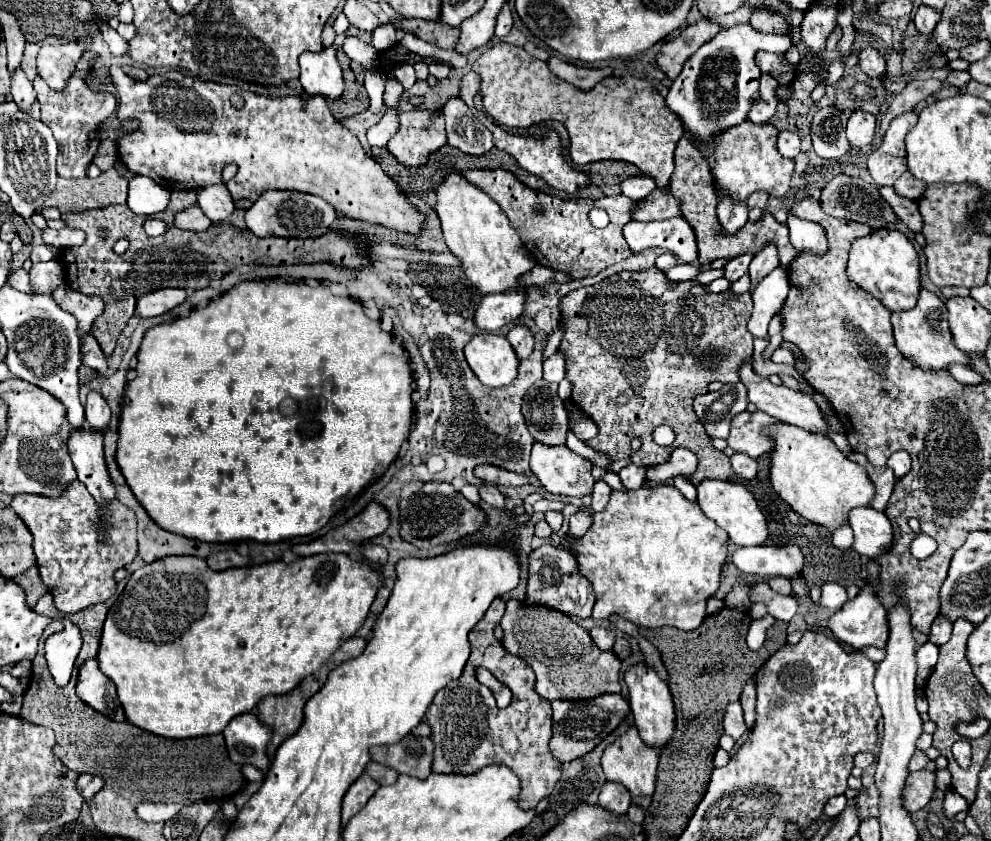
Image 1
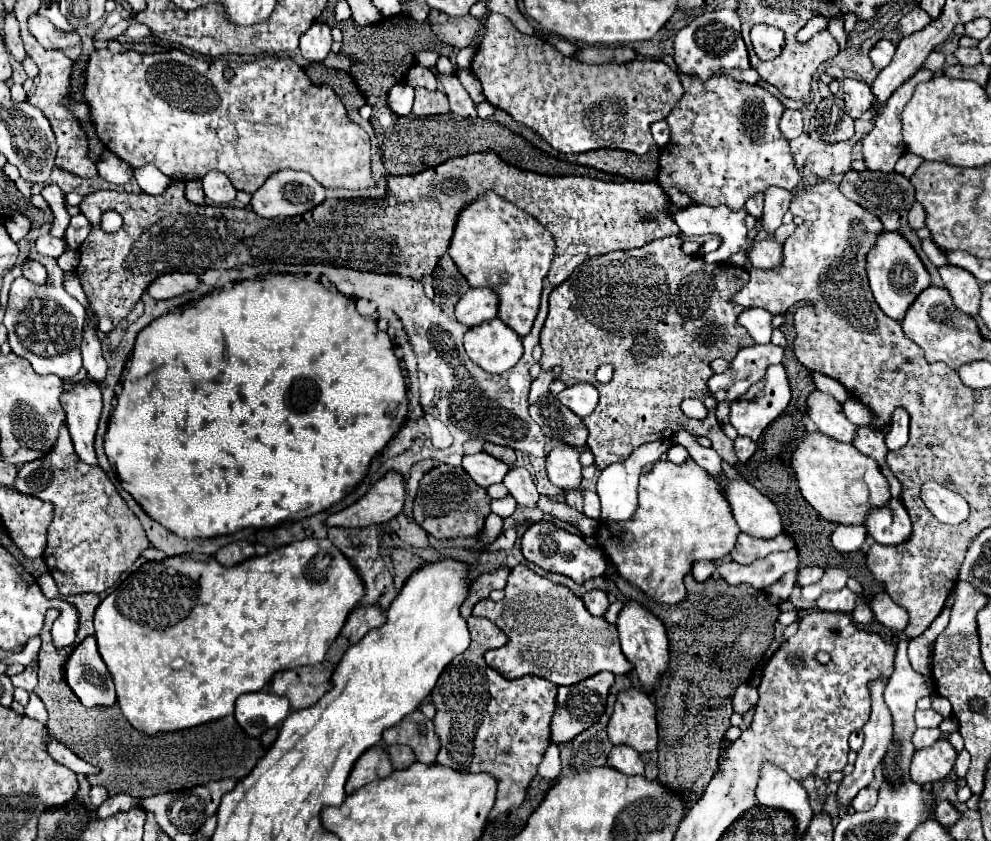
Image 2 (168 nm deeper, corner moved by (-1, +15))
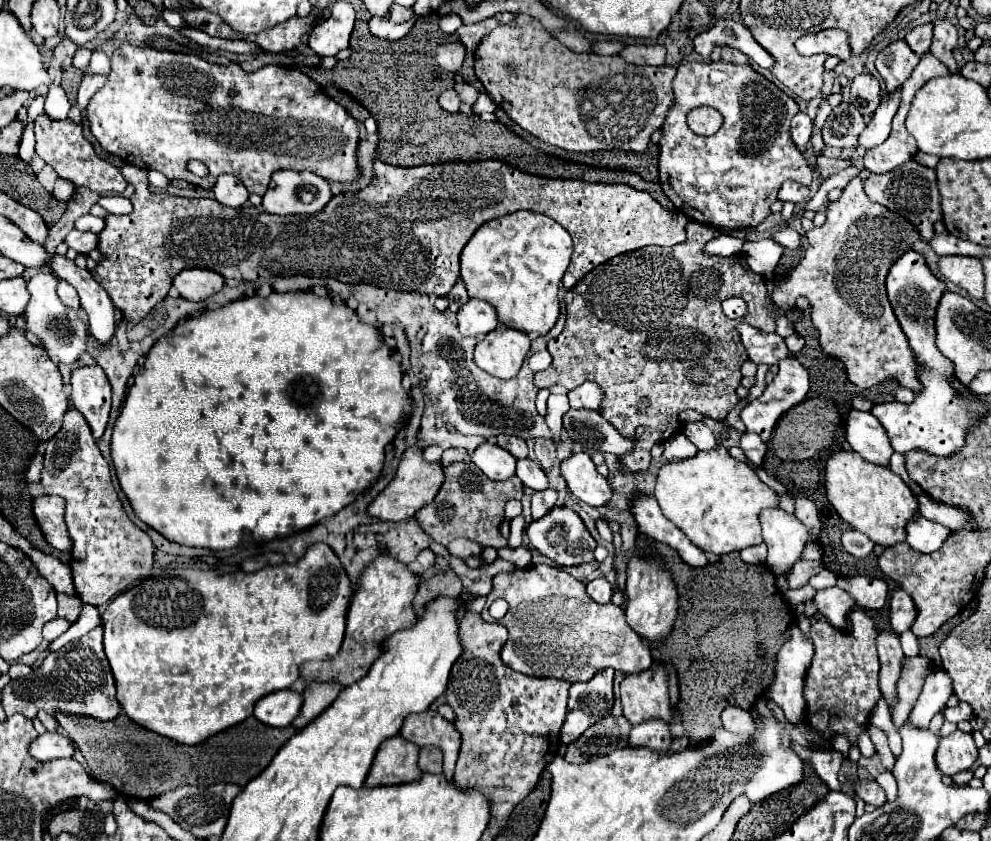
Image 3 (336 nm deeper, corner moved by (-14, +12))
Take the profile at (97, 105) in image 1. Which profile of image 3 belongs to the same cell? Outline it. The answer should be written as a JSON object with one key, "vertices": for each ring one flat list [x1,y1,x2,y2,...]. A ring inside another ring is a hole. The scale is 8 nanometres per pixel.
{"vertices":[[40,115,34,123,36,131,36,153,56,169,56,173,68,181,72,181,76,187,86,187,96,193,122,193,126,189,126,179,122,177,120,169,106,163,94,153,94,147,84,139,82,125,72,123,68,119,64,121,52,121,46,115]]}

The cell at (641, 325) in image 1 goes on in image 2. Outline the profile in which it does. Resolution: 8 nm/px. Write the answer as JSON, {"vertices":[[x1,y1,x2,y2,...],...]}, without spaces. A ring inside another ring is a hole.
{"vertices":[[677,236,649,242,635,250,609,252,581,264,563,284,555,286,549,296,549,316,541,330,543,356,539,360,543,370,553,366,561,368,559,380,567,386,587,382,599,390,599,404,591,416,583,420,589,430,589,448,595,456,595,466,599,470,625,460,635,448,645,442,673,438,675,432,687,430,697,432,711,440,711,448,721,456,723,462,735,466,737,456,733,450,733,440,729,440,721,424,715,420,715,400,705,392,705,382,713,376,709,362,723,358,731,362,741,348,753,346,749,332,737,322,741,306,733,304,733,294,737,294,749,282,749,274,739,266,729,264,705,264,699,256,687,256,681,252,681,240],[601,364,613,366,613,378,601,384,595,372],[697,398,705,400,707,418,691,420,679,410,681,400]]}

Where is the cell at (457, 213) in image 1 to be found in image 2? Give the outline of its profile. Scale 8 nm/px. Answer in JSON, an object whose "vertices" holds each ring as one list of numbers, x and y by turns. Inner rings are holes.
{"vertices":[[491,190,467,204,459,214,447,250,449,256,473,288,485,286,499,294,499,318,519,336,527,336,537,316,543,280,553,260,555,244,551,234,533,216]]}

